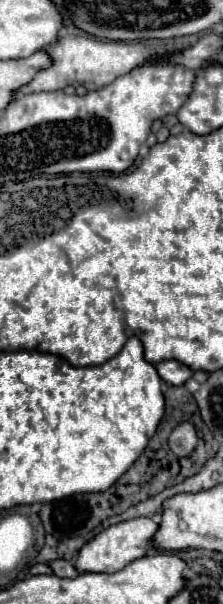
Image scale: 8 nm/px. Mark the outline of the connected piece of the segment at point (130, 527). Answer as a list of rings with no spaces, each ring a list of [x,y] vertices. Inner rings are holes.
[[[132,518],[120,524],[114,524],[102,530],[96,538],[92,538],[80,552],[74,566],[80,572],[118,572],[128,566],[132,560],[146,556],[154,534],[158,532],[158,522],[152,518]]]

